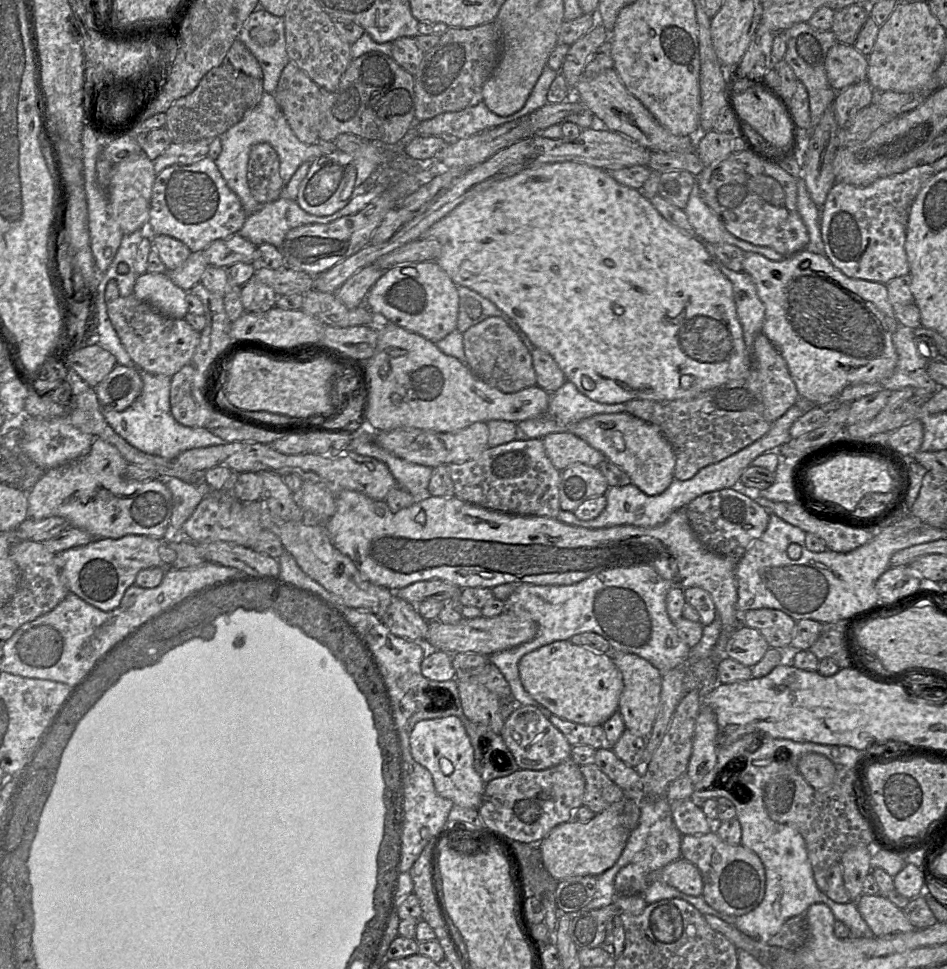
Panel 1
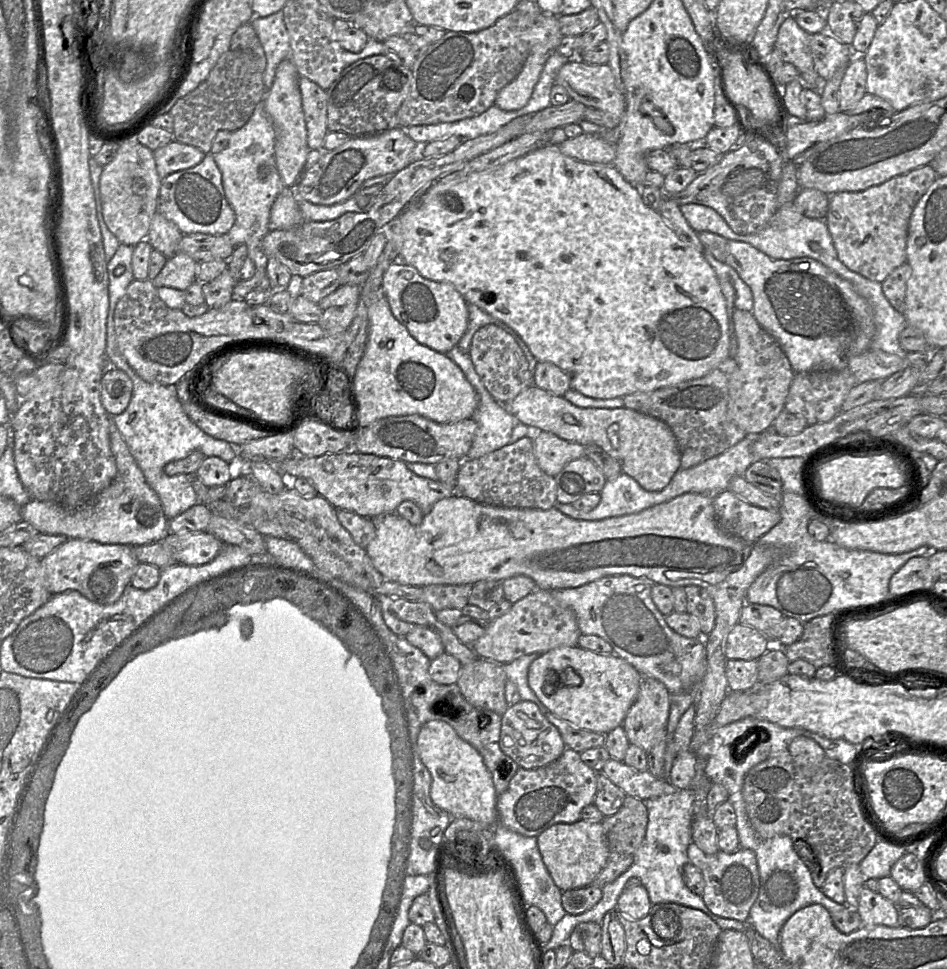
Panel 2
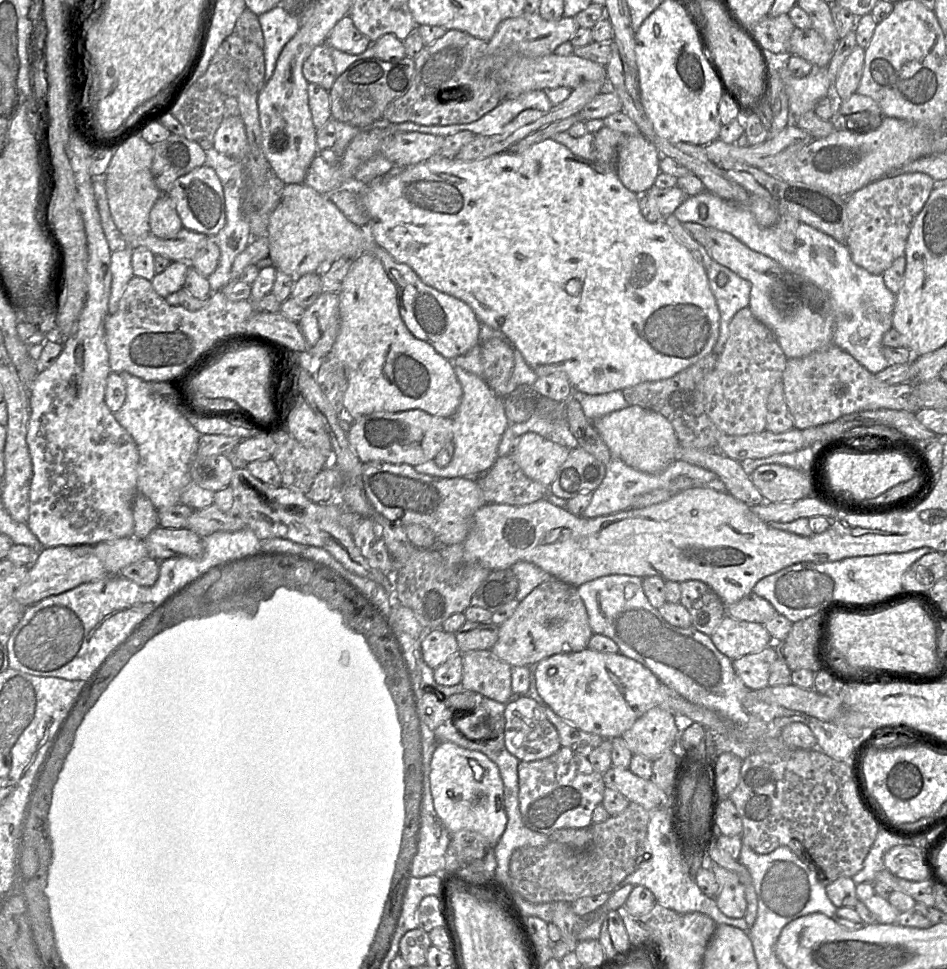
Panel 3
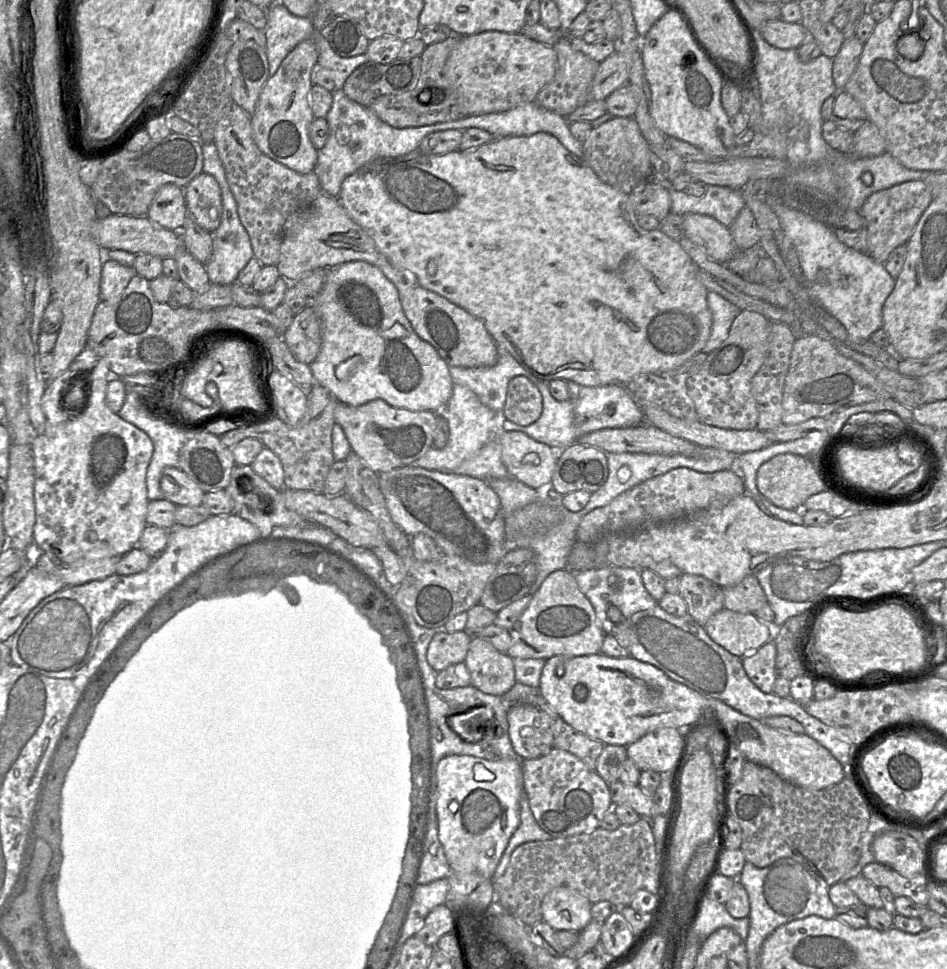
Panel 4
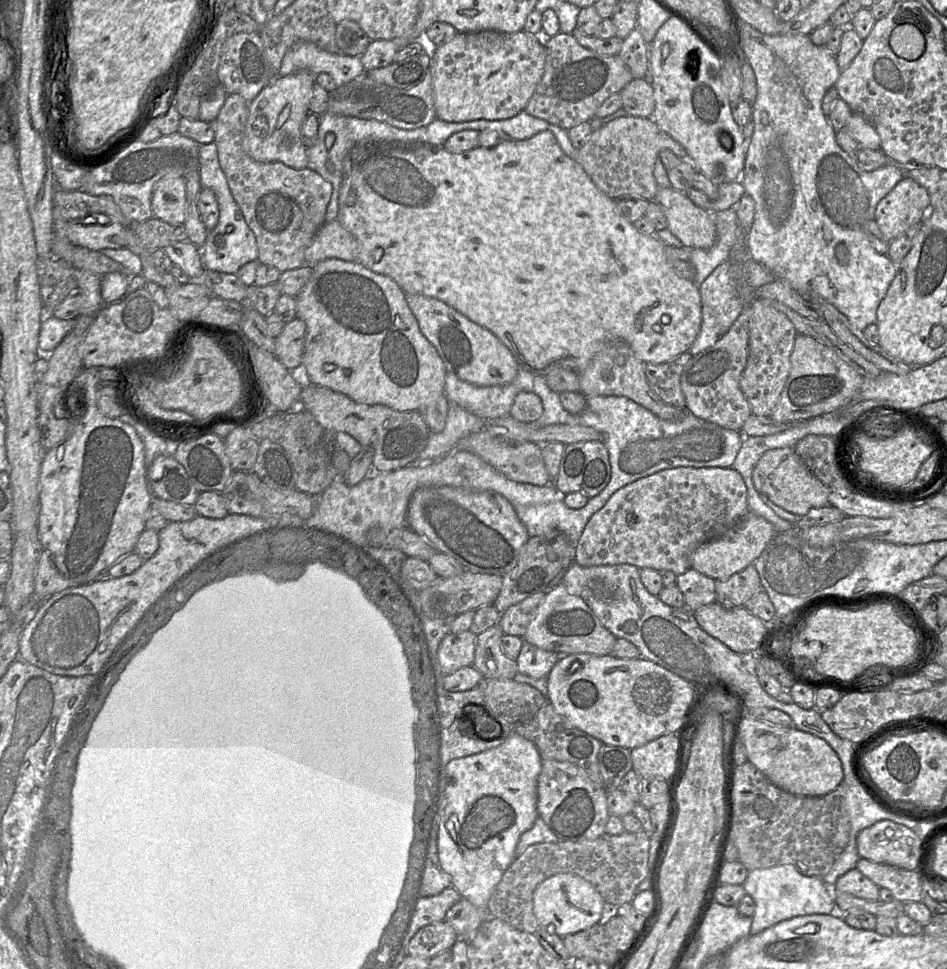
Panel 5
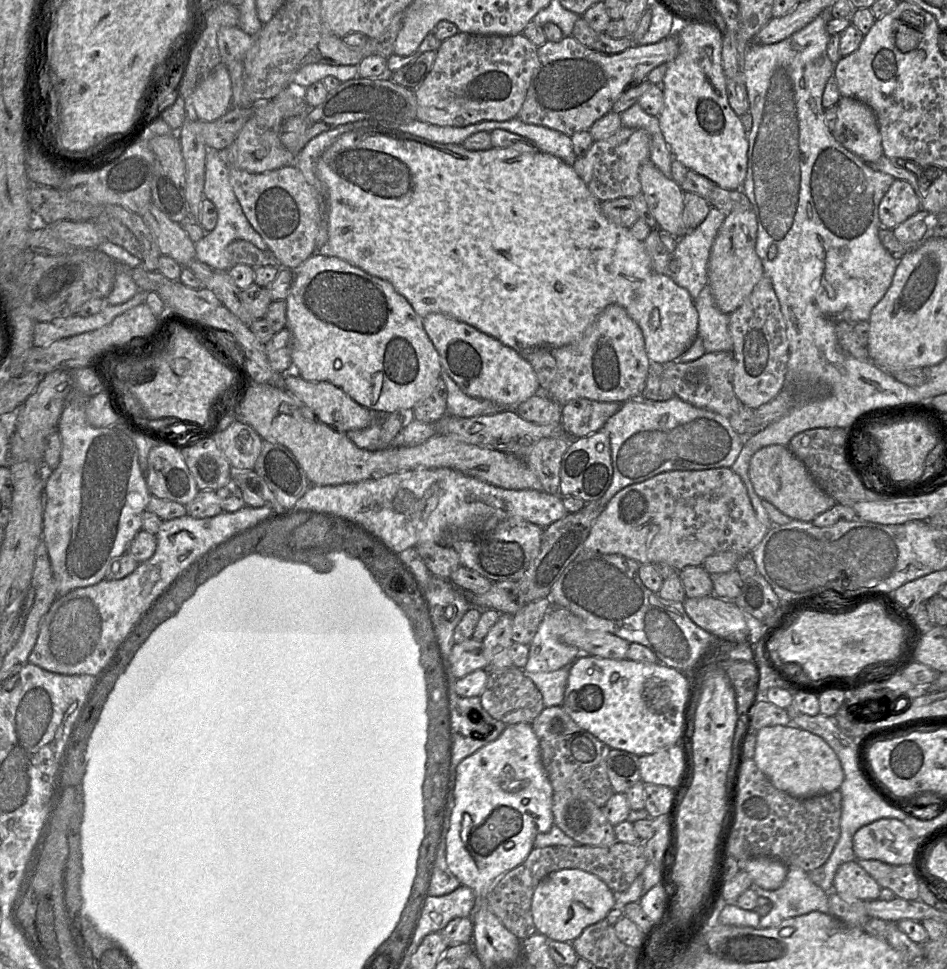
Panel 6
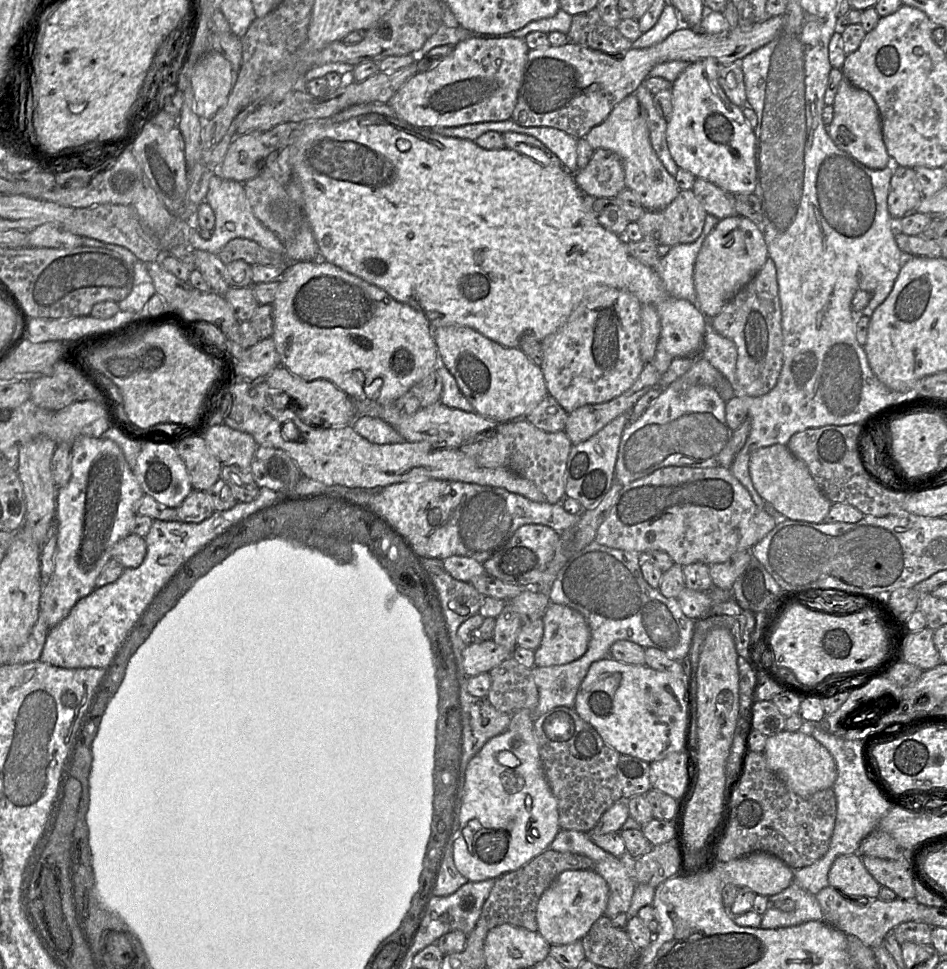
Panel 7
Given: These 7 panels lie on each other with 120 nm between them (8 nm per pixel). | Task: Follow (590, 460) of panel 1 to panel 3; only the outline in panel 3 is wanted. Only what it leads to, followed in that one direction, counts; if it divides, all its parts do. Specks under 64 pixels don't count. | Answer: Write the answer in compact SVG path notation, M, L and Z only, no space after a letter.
M527 432L517 438L511 455L527 477L549 487L569 452L565 446Z

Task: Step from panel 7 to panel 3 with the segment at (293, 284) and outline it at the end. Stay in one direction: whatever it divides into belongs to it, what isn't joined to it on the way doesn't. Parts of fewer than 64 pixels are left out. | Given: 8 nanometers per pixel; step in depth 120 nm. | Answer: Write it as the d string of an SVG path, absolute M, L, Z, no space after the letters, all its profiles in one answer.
M365 253L352 261L350 269L343 279L341 287L338 291L339 295L339 312L340 312L340 329L336 340L332 346L330 354L341 362L347 371L347 387L343 396L343 406L345 415L351 420L355 421L363 416L370 415L376 412L401 412L413 409L423 410L426 413L437 417L453 417L456 412L463 395L461 384L459 383L455 374L453 363L441 356L436 350L427 342L417 339L408 330L401 319L397 301L397 291L393 282L387 276L381 261L372 253Z

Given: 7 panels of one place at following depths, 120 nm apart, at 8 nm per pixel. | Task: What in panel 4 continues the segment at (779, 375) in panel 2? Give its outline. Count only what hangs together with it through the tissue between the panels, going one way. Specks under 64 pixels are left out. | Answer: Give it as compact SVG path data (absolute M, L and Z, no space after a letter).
M740 310L727 338L708 353L706 360L688 377L687 390L699 421L723 429L756 429L758 408L751 392L751 381L768 353L769 322L758 312Z

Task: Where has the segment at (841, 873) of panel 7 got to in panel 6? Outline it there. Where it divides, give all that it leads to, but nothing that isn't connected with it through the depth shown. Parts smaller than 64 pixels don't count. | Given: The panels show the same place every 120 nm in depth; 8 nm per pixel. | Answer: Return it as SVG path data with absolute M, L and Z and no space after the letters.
M855 861L843 863L836 871L832 891L848 903L879 898L881 887Z

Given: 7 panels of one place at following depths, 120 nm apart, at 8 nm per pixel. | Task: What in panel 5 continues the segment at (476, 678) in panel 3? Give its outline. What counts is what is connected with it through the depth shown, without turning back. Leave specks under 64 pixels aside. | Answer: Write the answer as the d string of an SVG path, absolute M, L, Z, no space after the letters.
M498 623L477 635L472 666L481 672L483 679L513 679L518 672L516 661L502 650L503 635Z

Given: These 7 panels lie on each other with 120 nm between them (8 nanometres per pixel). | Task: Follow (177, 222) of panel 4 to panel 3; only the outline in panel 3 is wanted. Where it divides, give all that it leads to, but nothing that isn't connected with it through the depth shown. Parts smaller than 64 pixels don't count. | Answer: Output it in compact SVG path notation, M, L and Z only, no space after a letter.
M163 193L153 205L149 226L150 232L161 239L171 239L183 228L175 203L167 193Z

